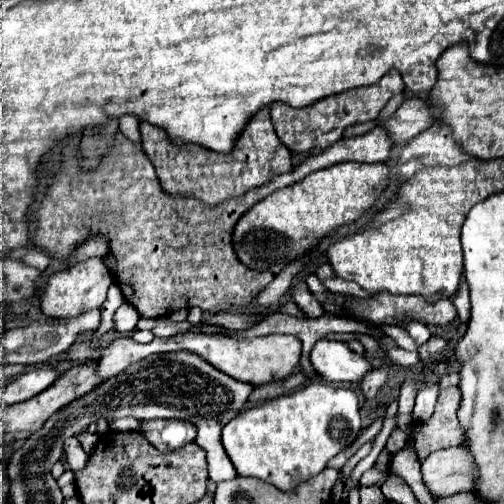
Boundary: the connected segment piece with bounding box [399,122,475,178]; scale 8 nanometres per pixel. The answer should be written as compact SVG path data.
M433 124L415 136L399 158L399 170L403 178L411 178L423 166L459 166L461 162L475 158L455 144L451 128L445 124Z

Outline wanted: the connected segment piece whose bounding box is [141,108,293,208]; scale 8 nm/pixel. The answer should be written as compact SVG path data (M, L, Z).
M269 108L259 110L251 118L251 122L245 126L241 136L237 138L233 152L229 152L229 154L217 154L217 152L211 152L197 144L177 146L169 140L169 136L161 128L151 126L147 122L141 122L141 138L143 138L143 152L155 166L157 176L161 180L161 188L167 194L193 196L209 208L217 206L229 198L243 196L251 188L263 186L267 182L271 182L275 176L287 174L293 170L291 152L277 138L275 128L271 124Z

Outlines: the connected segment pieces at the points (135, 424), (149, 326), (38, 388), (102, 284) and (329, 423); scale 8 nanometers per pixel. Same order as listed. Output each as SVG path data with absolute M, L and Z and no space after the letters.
M123 418L123 420L115 420L115 422L111 424L111 430L117 430L117 432L139 430L139 424L141 424L141 420L137 420L137 418Z
M141 318L137 322L137 330L149 330L155 336L173 336L173 334L187 332L187 330L193 330L193 328L195 328L195 324L191 324L189 320L171 322L169 318L159 318L159 320L145 320L145 318Z
M31 366L19 378L11 380L3 394L3 404L19 404L25 402L43 390L47 390L57 380L57 372L53 368Z
M91 258L87 262L81 262L73 268L69 268L69 270L63 270L63 272L49 276L47 286L41 294L41 312L47 318L77 318L89 310L101 308L111 284L113 284L113 276L105 268L103 260Z
M315 382L241 412L223 428L223 446L237 474L255 476L285 492L325 470L327 462L349 448L359 432L361 414L355 392Z

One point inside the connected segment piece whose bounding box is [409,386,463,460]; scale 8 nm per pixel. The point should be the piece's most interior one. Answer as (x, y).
(441, 430)

